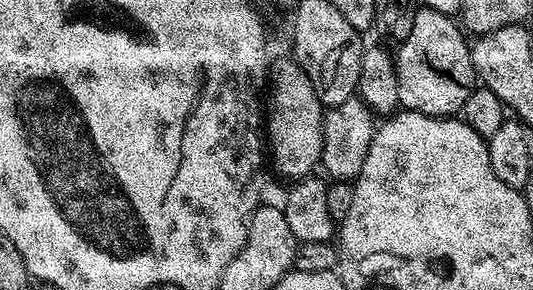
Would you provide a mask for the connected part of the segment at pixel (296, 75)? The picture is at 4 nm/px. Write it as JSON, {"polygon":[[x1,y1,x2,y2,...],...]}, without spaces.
{"polygon":[[286,57,272,64,271,87,273,83,273,100,267,103,267,147,273,150,273,163,289,178,289,181,300,181,310,174,309,171,321,162,321,150,323,149,323,125,325,116,319,97,297,60]]}

